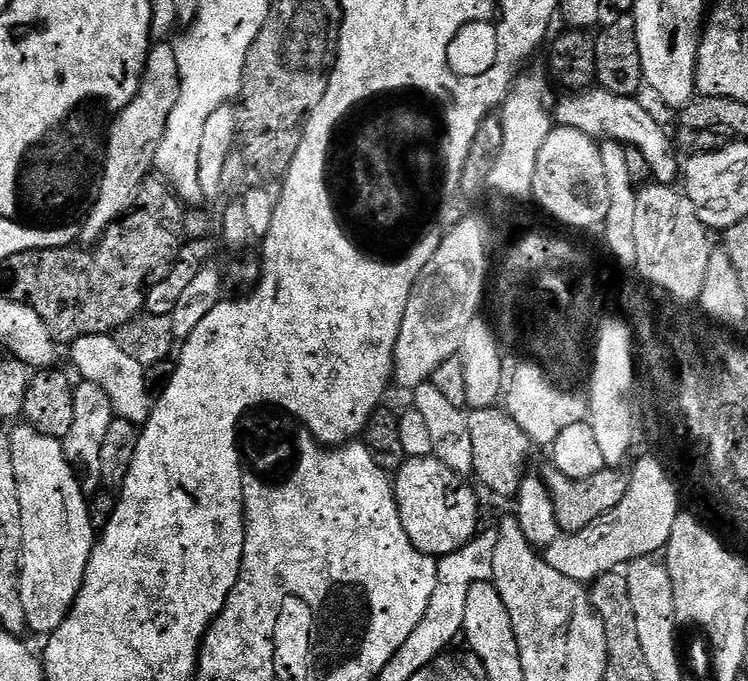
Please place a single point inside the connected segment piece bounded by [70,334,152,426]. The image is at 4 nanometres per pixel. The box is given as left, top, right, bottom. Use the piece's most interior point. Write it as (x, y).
(99, 359)

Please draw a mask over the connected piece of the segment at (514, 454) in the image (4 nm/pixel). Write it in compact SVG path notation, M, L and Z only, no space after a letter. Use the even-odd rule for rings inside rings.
M503 407L473 408L467 413L467 417L470 439L474 446L474 476L494 495L515 497L526 475L524 467L528 464L528 455L534 451L532 441Z

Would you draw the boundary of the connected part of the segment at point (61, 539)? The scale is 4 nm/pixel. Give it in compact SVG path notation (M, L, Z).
M20 422L11 429L10 432L10 450L14 453L14 470L18 477L18 499L22 502L22 558L20 559L20 585L22 586L22 606L26 609L26 620L28 627L34 633L44 632L43 634L51 634L58 630L58 626L62 626L62 622L68 616L68 611L72 608L72 603L76 601L78 590L84 581L86 574L86 566L92 557L92 546L94 543L94 529L90 522L90 514L88 513L89 501L84 495L84 491L80 488L80 478L68 456L64 453L63 443L55 440L53 436L42 434L38 429L32 427L27 422Z

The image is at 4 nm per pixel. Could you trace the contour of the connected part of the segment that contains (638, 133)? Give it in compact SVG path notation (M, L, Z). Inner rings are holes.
M593 86L583 92L564 94L557 104L555 101L554 120L559 127L582 130L582 134L597 142L617 140L622 145L637 147L650 164L651 179L657 184L675 185L682 176L682 160L677 145L638 101L636 96L615 96L605 88Z

